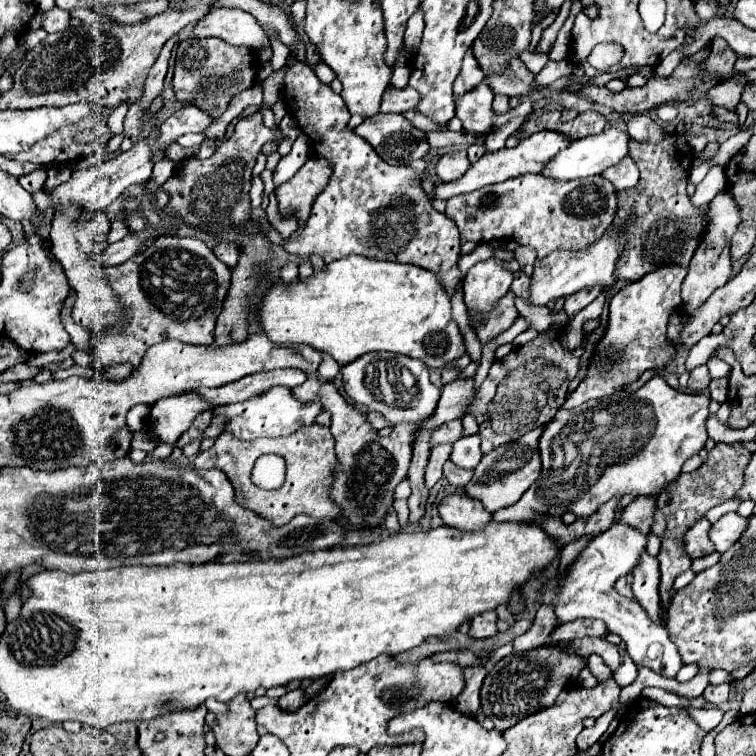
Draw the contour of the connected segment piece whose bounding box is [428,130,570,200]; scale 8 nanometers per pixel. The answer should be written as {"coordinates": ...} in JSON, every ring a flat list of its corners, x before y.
{"coordinates":[[544,130,544,132,538,132,526,140,522,140,518,146,514,148,502,148,502,150,496,150,496,152,486,152,476,164,472,164,466,174,460,178,460,180,454,180,454,182,440,182,432,194,428,194,430,200,448,200,456,194,468,194,468,192,474,192,482,186,488,186,488,184,498,184,498,182,504,182,504,180,510,180,510,178,518,178,518,176,524,176,524,174,538,174,542,172,544,164,560,150,564,150,566,146,570,144,570,140,560,134,560,132,550,132,550,130]]}

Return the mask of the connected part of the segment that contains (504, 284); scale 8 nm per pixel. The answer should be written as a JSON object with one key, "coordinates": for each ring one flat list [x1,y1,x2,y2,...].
{"coordinates":[[490,258,472,266,464,278,464,302,470,314,490,312,512,284,514,274,500,258]]}

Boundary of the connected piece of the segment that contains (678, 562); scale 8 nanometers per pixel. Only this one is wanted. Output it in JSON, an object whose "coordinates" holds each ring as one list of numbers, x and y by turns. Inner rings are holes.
{"coordinates":[[716,444,710,452,708,458,704,460,704,464,692,472,692,474,680,474,670,488,666,488,658,498,656,498,656,506,664,512,666,516,666,532,662,534,660,542,660,554,658,554,658,562,660,562,660,600,662,600,662,622,666,622,668,618,668,604,670,604,670,590,674,584,674,578,678,574,682,574,684,570,690,568,690,558,684,552,682,546,682,536,686,534,686,530,700,518,706,516,706,512,726,500,730,500,736,490,744,484,744,468,750,460,750,452,746,448,734,448,730,444]]}

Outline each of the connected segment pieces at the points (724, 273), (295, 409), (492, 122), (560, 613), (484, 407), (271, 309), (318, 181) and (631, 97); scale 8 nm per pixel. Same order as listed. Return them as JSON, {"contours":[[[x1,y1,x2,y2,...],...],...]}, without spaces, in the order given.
{"contours":[[[720,192,712,202,710,202,710,212,708,212,710,224,708,232,704,234,692,262,688,276,682,284,682,302,684,302,684,312,692,314,700,304,704,304,716,288,720,288,724,282,728,282,730,272,732,272,732,258,730,258,730,238,736,232,736,226,740,222,740,210,734,202,734,198,728,192]],[[276,386,276,388,268,390,266,394,256,396,248,402,220,406,214,410,214,414,222,414,228,418,226,432,232,432,240,440,256,440,260,436,266,436,266,438,288,436,288,434,296,432,298,428,312,424,320,412,322,412,322,404,300,402,294,396,290,396,290,388,282,388,282,386]],[[480,82,476,88,466,92,456,104,456,116,462,120,464,130,476,132,476,134,490,134,498,130,504,122,508,122,514,116,530,116,532,102,520,102,518,108,512,108,510,112,496,116,492,112,492,90,486,86,486,82]],[[626,524,612,526,602,536,596,536,564,572,556,572,556,576,542,588,542,604,552,606,560,622,572,622,576,618,604,620,608,624,608,630,612,634,618,634,626,642,626,652,630,654,634,664,648,666,658,674,674,678,682,666,682,658,674,642,668,638,666,628,650,620,650,616,646,616,644,608,636,600,624,598,614,590,614,582,620,576,632,572,644,548,644,534]],[[540,334,532,342,514,348,502,360,496,360,488,378,482,382,474,400,472,414,480,426,482,452,488,454,506,440,514,440,534,428,540,428,560,410,566,400,570,378,578,374,580,356,584,354,586,338,576,350,562,346,562,334]],[[350,254,332,264,326,264,322,272,314,272,306,280,292,280,290,284,270,276,270,288,264,292,258,304,258,318,262,332,278,346,308,344,318,352,330,354,340,366,358,360,368,352,394,352,410,358,418,358,428,368,442,368,466,354,464,340,458,328,452,328,450,298,442,290,438,276,410,264,370,260,358,254]],[[312,156,288,182,276,188,280,212,292,206,296,208,296,218,300,222,306,222,310,208,320,194,320,188,328,184,328,176,332,176,332,164,328,164,328,160]],[[686,62,686,64,680,64,670,78,650,78,644,88,624,88,622,92,612,94,606,88,588,86,578,90,576,94,588,96,594,102,604,104,620,114,640,114,672,98,688,100,688,94,694,84,694,78,692,78,694,72,696,70]]]}

